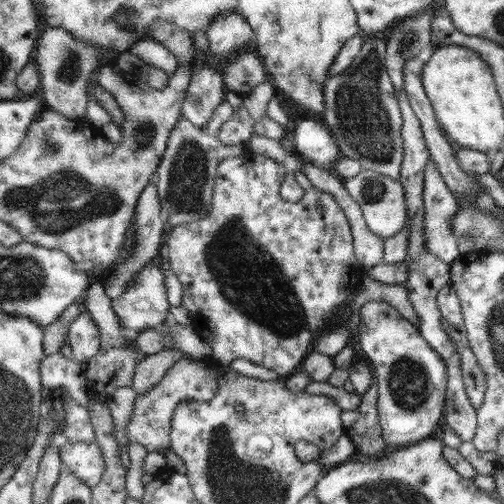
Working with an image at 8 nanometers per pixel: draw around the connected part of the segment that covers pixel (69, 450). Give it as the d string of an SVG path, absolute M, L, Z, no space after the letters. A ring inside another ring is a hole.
M74 441L60 447L63 468L74 474L88 488L96 486L104 473L104 458L96 442Z

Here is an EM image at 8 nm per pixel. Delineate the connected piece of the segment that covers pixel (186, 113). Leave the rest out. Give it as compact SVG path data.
M208 65L194 69L181 114L194 126L204 128L216 107L225 100L225 84L222 74Z

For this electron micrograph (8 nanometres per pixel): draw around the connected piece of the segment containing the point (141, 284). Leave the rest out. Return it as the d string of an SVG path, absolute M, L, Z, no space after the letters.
M157 262L147 264L145 268L134 274L131 284L124 289L124 293L111 300L112 310L120 326L130 334L137 334L146 329L161 328L164 320L171 318L163 271L159 267L160 264Z

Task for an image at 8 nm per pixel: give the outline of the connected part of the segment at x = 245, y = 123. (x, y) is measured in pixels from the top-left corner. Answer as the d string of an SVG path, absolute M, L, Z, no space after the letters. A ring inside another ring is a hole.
M240 105L234 108L234 113L232 113L230 120L220 126L220 132L218 132L216 138L225 146L246 144L253 134L256 123L254 117L250 115L250 111L244 105Z

